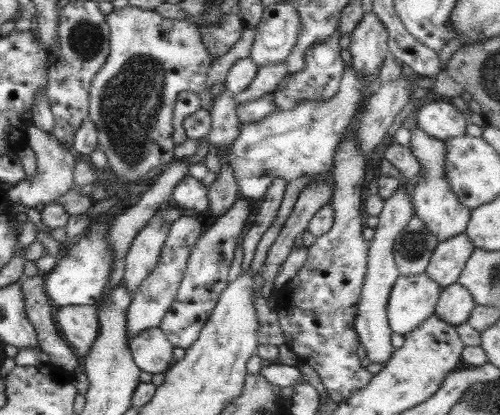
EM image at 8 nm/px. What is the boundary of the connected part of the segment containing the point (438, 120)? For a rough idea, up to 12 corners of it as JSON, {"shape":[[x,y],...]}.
{"shape":[[452,103],[418,107],[416,127],[444,141],[465,135],[468,120]]}

